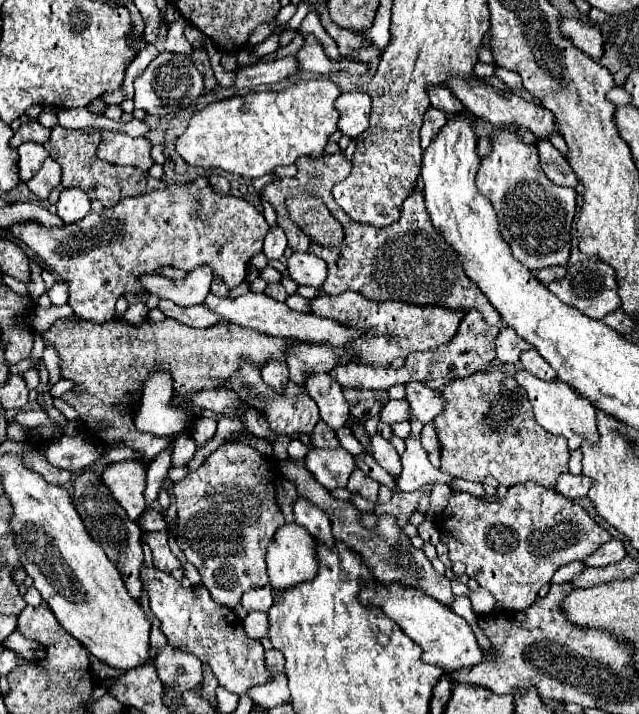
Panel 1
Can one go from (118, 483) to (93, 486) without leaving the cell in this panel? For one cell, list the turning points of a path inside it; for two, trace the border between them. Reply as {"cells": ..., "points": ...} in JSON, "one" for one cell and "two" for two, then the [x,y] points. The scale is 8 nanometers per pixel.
{"cells":"two","points":[[101,476],[103,482],[109,487],[111,494],[115,497],[115,500],[125,509],[127,516],[131,520],[137,521]]}

